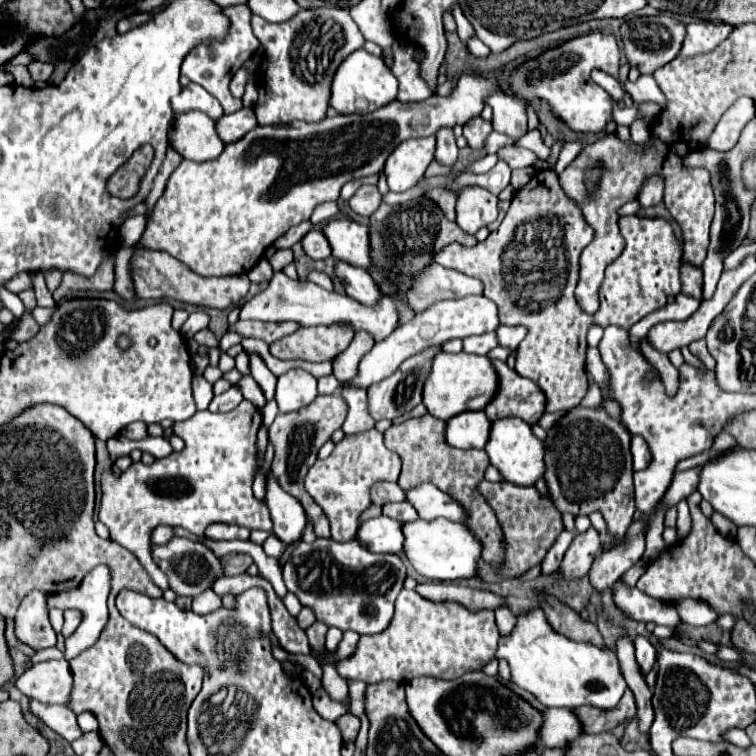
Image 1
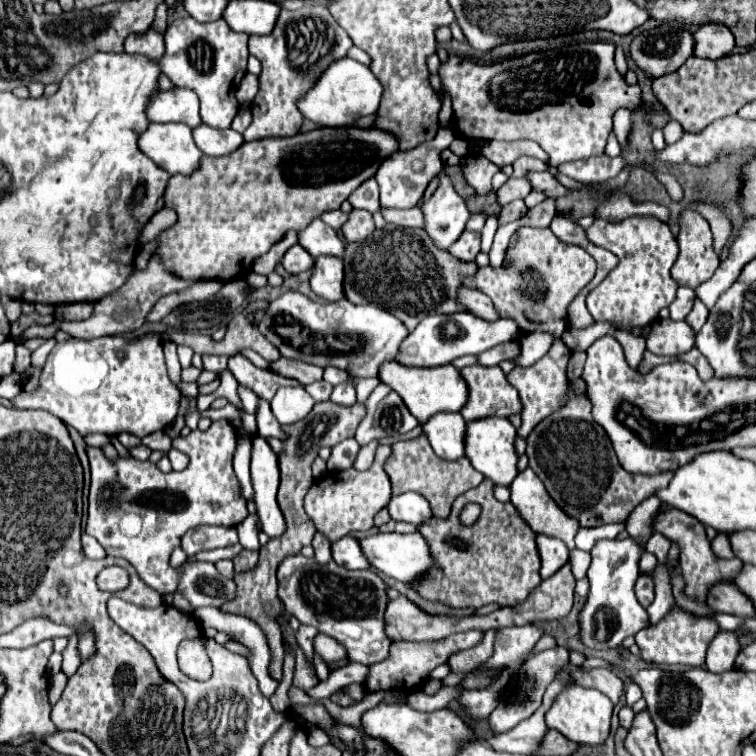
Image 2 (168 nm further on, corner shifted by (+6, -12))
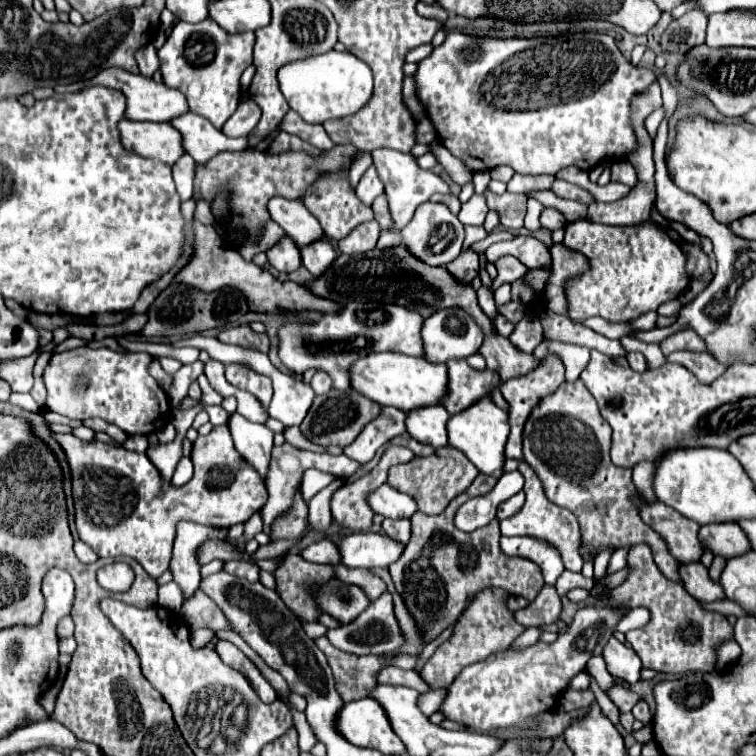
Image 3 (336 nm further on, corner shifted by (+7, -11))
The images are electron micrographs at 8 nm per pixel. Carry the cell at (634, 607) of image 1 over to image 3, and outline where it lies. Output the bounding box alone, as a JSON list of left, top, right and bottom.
[441,591,629,733]

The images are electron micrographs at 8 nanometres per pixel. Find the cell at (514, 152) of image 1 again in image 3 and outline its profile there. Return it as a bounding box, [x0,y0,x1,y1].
[551,181,593,203]

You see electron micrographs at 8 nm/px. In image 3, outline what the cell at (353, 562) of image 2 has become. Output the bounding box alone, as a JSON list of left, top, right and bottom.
[301,539,339,565]

